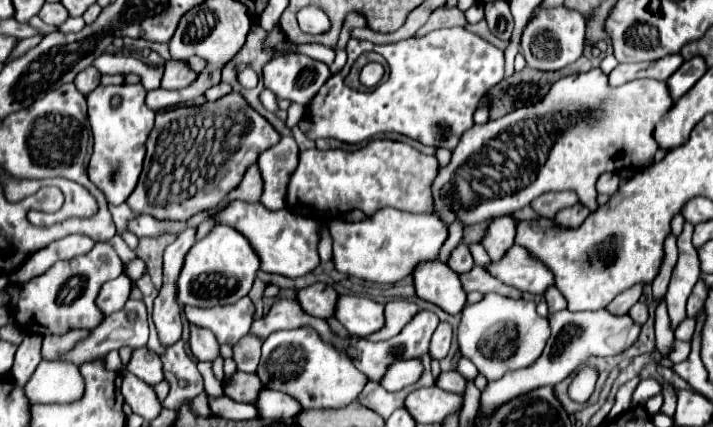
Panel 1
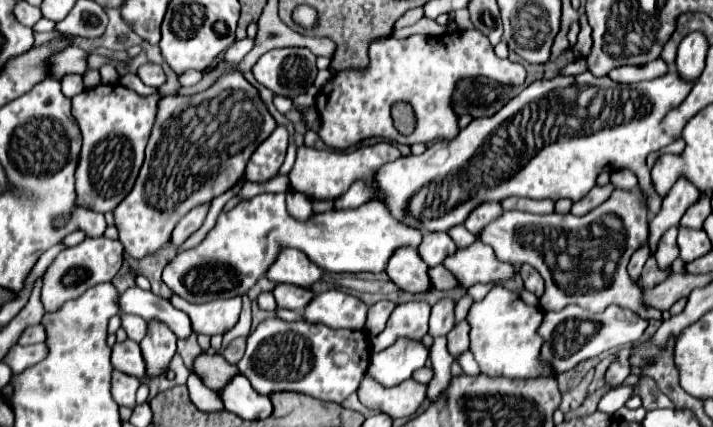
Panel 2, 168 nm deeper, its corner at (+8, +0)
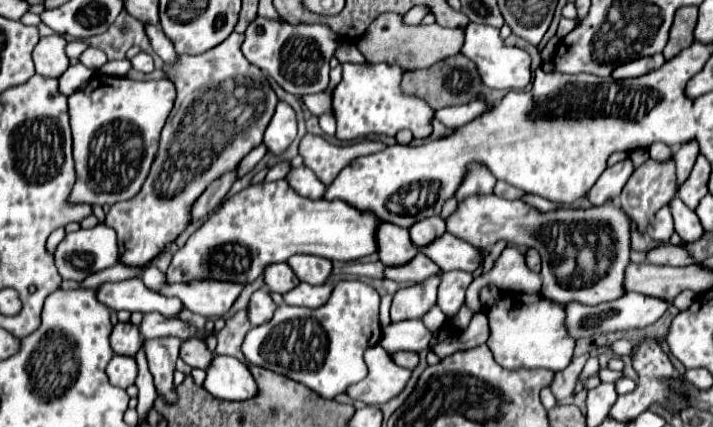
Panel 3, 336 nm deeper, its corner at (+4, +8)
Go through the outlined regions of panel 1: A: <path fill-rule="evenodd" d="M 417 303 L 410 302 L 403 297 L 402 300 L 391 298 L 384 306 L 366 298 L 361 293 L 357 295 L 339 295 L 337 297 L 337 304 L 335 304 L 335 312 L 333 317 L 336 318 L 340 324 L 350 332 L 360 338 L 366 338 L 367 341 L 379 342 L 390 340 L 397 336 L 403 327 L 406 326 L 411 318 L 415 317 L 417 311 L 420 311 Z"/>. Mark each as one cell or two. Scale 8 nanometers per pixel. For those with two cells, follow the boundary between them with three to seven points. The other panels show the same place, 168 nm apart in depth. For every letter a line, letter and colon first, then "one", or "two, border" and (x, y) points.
A: two, border (384, 306), (384, 322), (382, 327), (365, 337)

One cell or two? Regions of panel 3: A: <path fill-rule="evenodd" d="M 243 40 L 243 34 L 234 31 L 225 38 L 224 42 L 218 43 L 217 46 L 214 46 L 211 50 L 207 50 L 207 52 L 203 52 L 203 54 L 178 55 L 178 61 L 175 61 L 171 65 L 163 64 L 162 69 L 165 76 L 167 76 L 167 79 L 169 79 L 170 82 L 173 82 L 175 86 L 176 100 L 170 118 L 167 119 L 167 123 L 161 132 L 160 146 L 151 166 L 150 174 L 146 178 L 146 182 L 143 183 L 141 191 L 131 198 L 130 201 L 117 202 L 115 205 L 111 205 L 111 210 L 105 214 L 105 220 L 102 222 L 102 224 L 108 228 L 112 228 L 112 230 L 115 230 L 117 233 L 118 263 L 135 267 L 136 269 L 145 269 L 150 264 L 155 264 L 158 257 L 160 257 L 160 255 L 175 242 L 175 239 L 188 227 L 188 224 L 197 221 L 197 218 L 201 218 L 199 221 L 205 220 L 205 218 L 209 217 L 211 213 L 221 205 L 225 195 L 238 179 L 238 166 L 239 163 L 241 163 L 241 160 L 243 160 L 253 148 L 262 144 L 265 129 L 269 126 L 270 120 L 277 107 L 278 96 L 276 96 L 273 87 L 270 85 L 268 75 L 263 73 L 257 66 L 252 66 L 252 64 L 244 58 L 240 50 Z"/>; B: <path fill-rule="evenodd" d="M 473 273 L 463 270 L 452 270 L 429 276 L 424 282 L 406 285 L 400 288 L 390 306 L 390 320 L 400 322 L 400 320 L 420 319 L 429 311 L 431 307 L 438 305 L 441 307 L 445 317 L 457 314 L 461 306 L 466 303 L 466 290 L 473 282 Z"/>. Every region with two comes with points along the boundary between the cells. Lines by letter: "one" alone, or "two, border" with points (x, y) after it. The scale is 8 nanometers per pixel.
A: two, border (237, 168), (234, 167), (219, 175), (200, 194), (191, 206), (191, 218), (193, 221)
B: two, border (442, 273), (437, 288), (436, 304)

